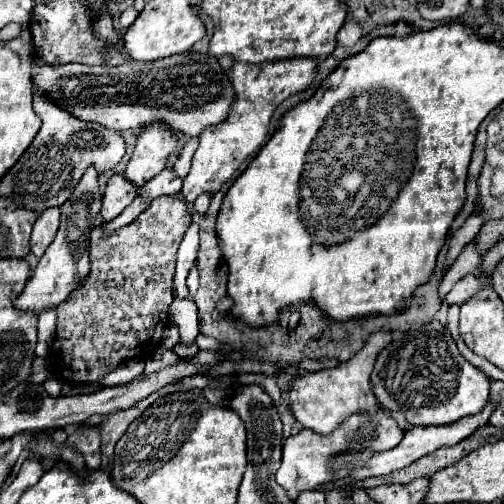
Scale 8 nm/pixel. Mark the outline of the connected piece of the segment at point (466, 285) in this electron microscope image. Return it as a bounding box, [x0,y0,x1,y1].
[446,274,480,304]

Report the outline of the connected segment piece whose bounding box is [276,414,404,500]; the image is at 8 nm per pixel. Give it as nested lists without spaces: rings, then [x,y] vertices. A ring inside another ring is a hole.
[[[354,414],[328,436],[320,436],[314,430],[300,430],[284,442],[282,466],[276,472],[276,482],[288,492],[290,498],[296,500],[304,490],[318,490],[346,478],[352,470],[364,466],[374,452],[394,448],[402,436],[404,432],[396,420],[386,414]]]

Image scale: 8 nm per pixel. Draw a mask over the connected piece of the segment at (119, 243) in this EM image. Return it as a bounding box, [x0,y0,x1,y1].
[52,196,192,384]

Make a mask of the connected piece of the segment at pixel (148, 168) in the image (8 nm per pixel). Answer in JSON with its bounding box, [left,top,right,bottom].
[124,122,180,186]

